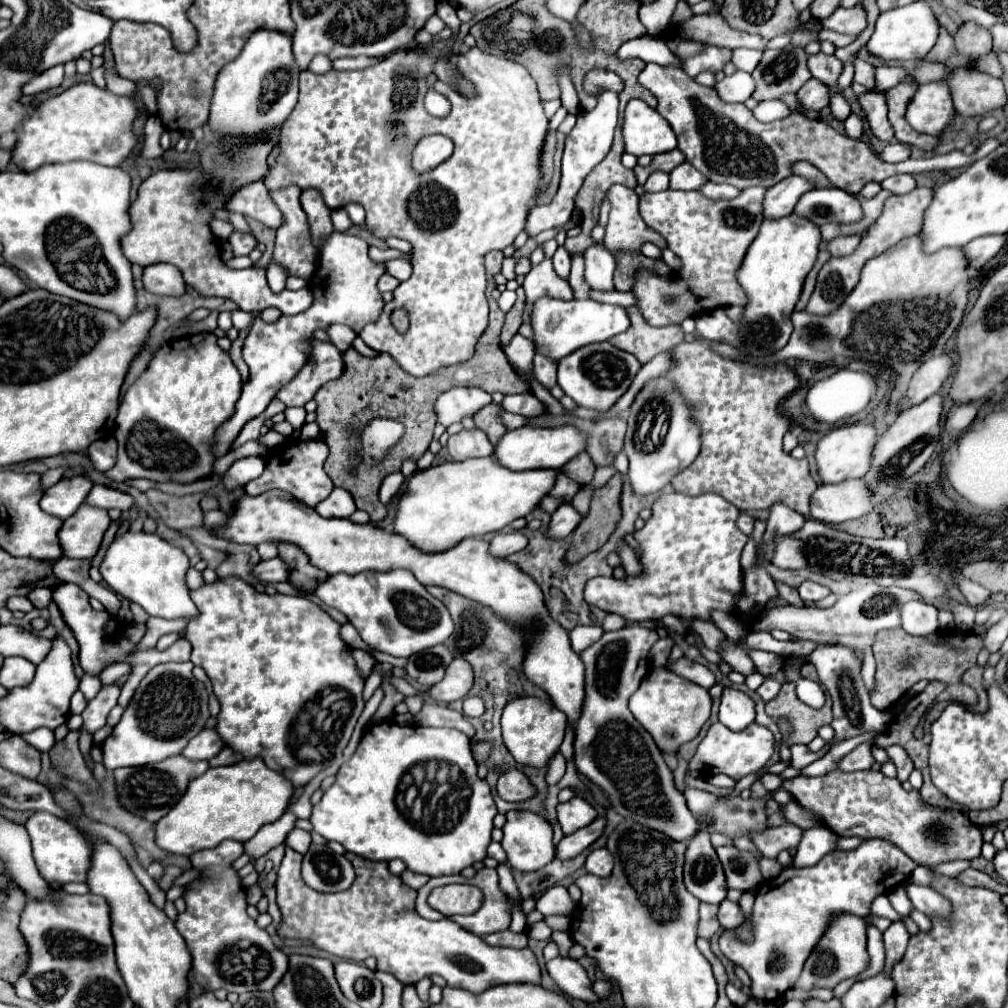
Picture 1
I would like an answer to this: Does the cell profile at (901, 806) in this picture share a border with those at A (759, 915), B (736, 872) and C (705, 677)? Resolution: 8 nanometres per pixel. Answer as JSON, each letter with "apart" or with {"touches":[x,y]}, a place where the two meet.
{"A":{"touches":[896,846]},"B":"apart","C":"apart"}

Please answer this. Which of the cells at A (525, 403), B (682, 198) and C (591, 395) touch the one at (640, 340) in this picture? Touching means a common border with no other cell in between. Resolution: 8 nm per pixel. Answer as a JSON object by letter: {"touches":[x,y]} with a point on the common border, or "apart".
{"A":"apart","B":{"touches":[650,323]},"C":{"touches":[625,350]}}

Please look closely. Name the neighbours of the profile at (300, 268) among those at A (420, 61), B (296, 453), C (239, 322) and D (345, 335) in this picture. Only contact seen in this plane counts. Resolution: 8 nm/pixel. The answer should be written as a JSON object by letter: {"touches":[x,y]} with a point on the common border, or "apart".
{"A":{"touches":[285,186]},"B":"apart","C":"apart","D":"apart"}

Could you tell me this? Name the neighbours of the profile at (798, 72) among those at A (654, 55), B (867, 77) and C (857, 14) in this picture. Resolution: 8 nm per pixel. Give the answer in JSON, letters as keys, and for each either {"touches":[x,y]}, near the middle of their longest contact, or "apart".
{"A":"apart","B":"apart","C":"apart"}

